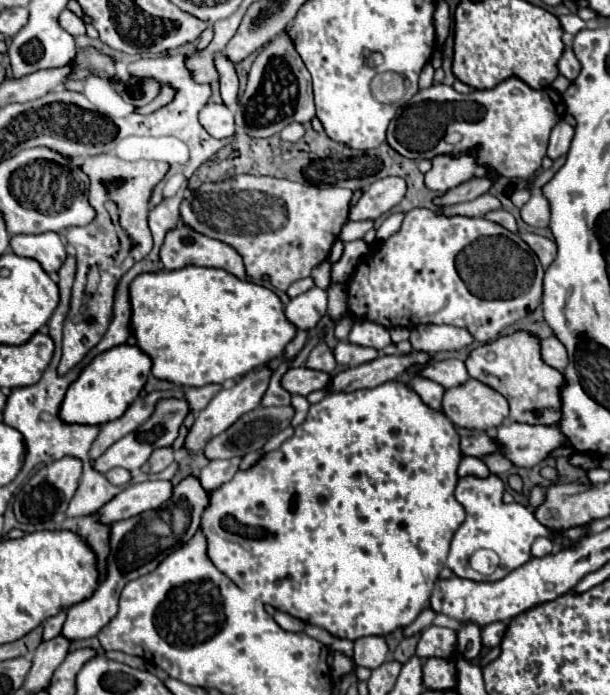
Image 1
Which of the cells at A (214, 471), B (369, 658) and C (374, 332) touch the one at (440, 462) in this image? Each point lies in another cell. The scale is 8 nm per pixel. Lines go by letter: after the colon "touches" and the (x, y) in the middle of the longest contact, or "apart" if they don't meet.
A: touches (224, 483)
B: touches (370, 635)
C: apart

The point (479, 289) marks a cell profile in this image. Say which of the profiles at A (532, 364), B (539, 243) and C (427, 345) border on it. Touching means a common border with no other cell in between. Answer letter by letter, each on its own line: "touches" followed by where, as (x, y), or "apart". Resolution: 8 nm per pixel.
A: touches (488, 342)
B: touches (527, 244)
C: touches (447, 324)

